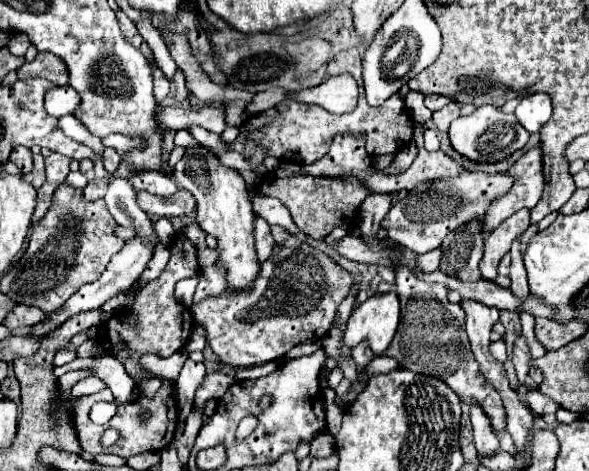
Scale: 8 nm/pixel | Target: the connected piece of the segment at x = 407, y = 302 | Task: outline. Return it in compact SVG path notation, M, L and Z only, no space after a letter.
M400 261L400 265L394 267L394 273L396 273L394 285L400 297L402 317L396 337L392 339L392 345L382 355L396 359L398 365L404 369L438 377L460 397L460 401L480 405L496 431L504 431L506 421L502 413L502 401L498 393L494 393L492 385L488 385L478 371L478 363L474 361L474 355L470 351L460 305L452 305L446 299L448 289L444 285L426 283L418 279L416 271L404 265L404 261Z

